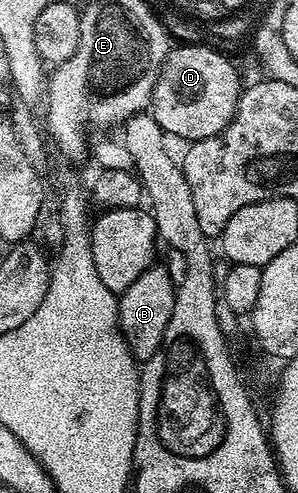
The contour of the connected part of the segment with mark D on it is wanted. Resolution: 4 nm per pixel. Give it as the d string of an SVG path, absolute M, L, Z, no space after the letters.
M202 42L186 44L183 48L171 47L156 78L156 86L152 90L148 109L167 137L179 136L180 139L186 140L185 142L193 142L220 134L230 125L230 119L238 109L240 87L238 88L238 72L234 69L233 62L226 56L229 55L225 51L211 48Z

